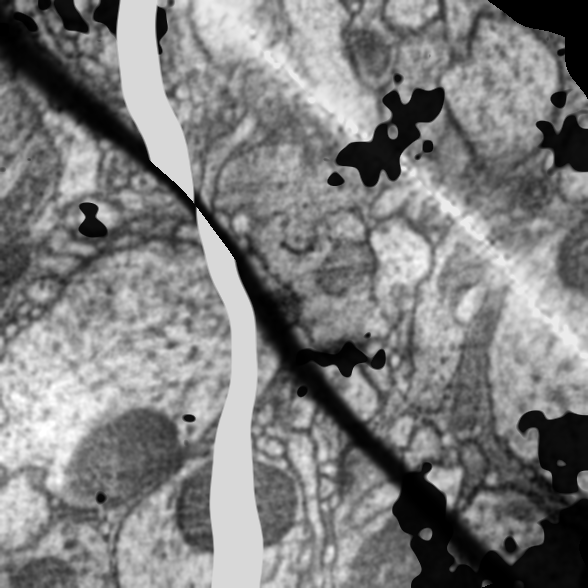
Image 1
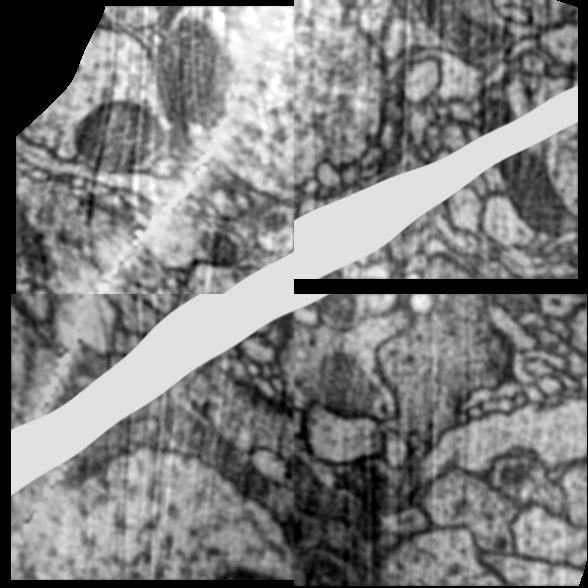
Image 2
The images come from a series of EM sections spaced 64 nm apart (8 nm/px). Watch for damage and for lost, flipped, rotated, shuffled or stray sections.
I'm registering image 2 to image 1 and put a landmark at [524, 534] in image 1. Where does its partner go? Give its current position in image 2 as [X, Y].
[17, 413]

